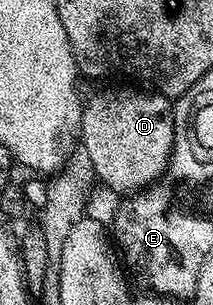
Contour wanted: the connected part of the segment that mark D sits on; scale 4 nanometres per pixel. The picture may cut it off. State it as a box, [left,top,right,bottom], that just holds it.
[77,86,175,197]

